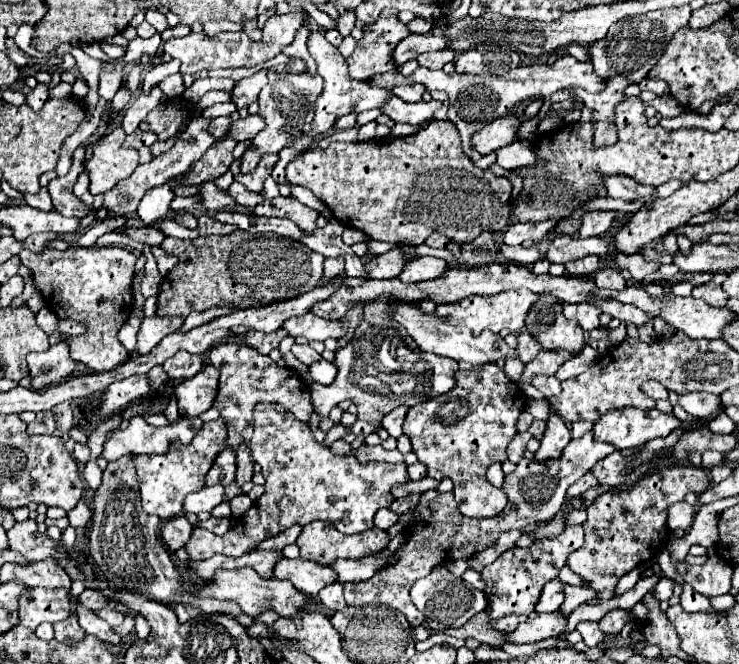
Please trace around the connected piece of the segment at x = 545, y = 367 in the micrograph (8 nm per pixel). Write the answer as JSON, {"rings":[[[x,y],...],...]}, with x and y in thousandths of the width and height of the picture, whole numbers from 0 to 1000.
{"rings":[[[732,527],[713,551],[710,551],[710,563],[708,563],[708,572],[702,575],[702,581],[708,578],[716,578],[719,575],[719,566],[724,563],[737,563],[737,566],[748,566],[754,560],[754,554],[767,545],[773,536],[770,530],[737,530]]]}

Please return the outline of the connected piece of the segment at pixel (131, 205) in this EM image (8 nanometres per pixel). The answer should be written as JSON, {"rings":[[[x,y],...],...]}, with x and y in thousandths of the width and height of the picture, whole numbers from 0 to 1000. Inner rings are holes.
{"rings":[[[264,175],[256,190],[248,196],[248,202],[240,208],[237,220],[212,235],[210,241],[204,241],[202,247],[194,247],[185,253],[185,259],[180,259],[180,265],[175,265],[175,271],[164,271],[164,277],[158,277],[158,283],[150,283],[147,289],[139,292],[139,313],[147,319],[147,322],[180,322],[185,316],[185,307],[188,301],[194,298],[194,292],[210,280],[218,280],[223,277],[226,271],[231,271],[234,265],[245,265],[256,256],[258,247],[264,247],[272,232],[291,214],[291,208],[286,205],[283,199],[283,187],[286,181],[283,178],[275,178],[275,175]]]}

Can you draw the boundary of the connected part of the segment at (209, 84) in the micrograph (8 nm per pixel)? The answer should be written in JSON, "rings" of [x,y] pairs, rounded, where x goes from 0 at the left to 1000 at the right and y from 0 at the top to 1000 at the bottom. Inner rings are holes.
{"rings":[[[267,117],[250,139],[248,148],[250,154],[267,157],[272,151],[272,145],[283,136],[315,136],[318,123],[313,117]]]}

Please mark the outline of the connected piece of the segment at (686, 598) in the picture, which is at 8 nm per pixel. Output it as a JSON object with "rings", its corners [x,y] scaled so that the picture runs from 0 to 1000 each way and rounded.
{"rings":[[[932,880],[924,883],[924,895],[922,895],[922,913],[932,922],[965,922],[959,904],[943,892],[938,892],[938,886],[932,886]]]}

